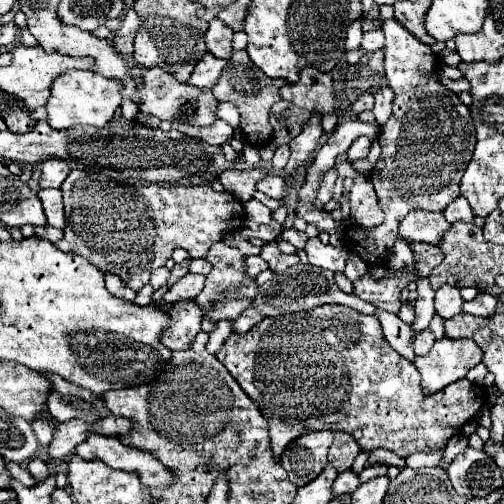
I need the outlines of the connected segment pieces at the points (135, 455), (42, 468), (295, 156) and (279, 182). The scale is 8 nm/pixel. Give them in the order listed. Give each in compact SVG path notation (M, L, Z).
M90 433L90 437L76 447L74 455L88 461L100 459L112 469L138 473L140 483L146 487L164 489L164 487L172 487L172 481L176 481L176 473L160 465L160 461L156 461L152 453L144 453L144 449L132 449L132 445L124 445L116 437Z
M34 457L34 459L28 463L28 471L30 471L30 475L32 475L38 483L48 477L48 467L46 467L46 463L44 463L42 459L38 459L38 457Z
M314 113L312 119L304 125L304 129L300 131L300 135L296 135L292 141L290 141L290 161L288 165L284 167L284 173L286 175L292 175L296 173L300 167L304 167L310 159L312 159L312 153L316 151L318 147L318 139L322 135L322 127L320 127L320 117Z
M266 175L262 181L258 181L256 187L272 199L286 199L290 193L290 185L280 175Z

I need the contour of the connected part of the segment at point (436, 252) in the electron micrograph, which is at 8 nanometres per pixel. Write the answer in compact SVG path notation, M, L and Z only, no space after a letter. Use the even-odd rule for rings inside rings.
M412 243L412 253L416 259L416 271L422 277L428 277L430 271L444 259L438 247L428 245L428 243Z

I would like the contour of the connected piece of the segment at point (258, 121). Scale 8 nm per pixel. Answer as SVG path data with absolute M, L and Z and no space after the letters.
M236 51L228 61L226 67L212 89L214 97L218 101L230 101L240 109L240 129L244 135L244 141L248 141L254 147L264 147L272 139L272 127L268 123L268 113L272 105L280 99L280 87L284 87L288 81L284 79L270 79L266 77L256 65L252 65L246 51Z

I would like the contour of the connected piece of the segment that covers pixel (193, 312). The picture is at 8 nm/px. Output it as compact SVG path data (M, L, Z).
M188 299L188 301L178 301L170 309L170 315L172 315L172 325L162 333L160 341L172 351L188 349L196 333L200 331L204 311L198 309L194 299Z

